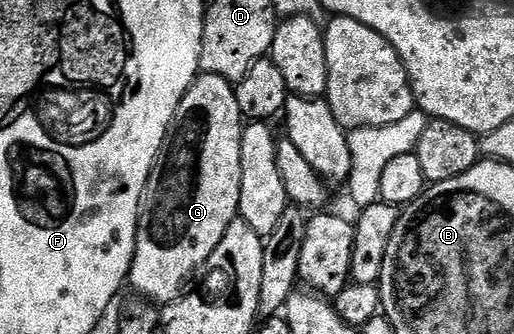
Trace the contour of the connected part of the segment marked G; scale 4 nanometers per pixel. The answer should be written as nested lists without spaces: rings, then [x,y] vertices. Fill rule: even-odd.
[[[198,75],[175,111],[149,182],[145,185],[145,196],[141,198],[141,218],[137,220],[137,246],[128,280],[128,284],[134,285],[137,288],[134,290],[140,296],[154,303],[178,301],[190,288],[189,280],[198,276],[199,270],[209,260],[215,247],[219,247],[219,239],[227,235],[227,227],[238,220],[242,130],[243,118],[239,111],[236,88],[219,75]]]

